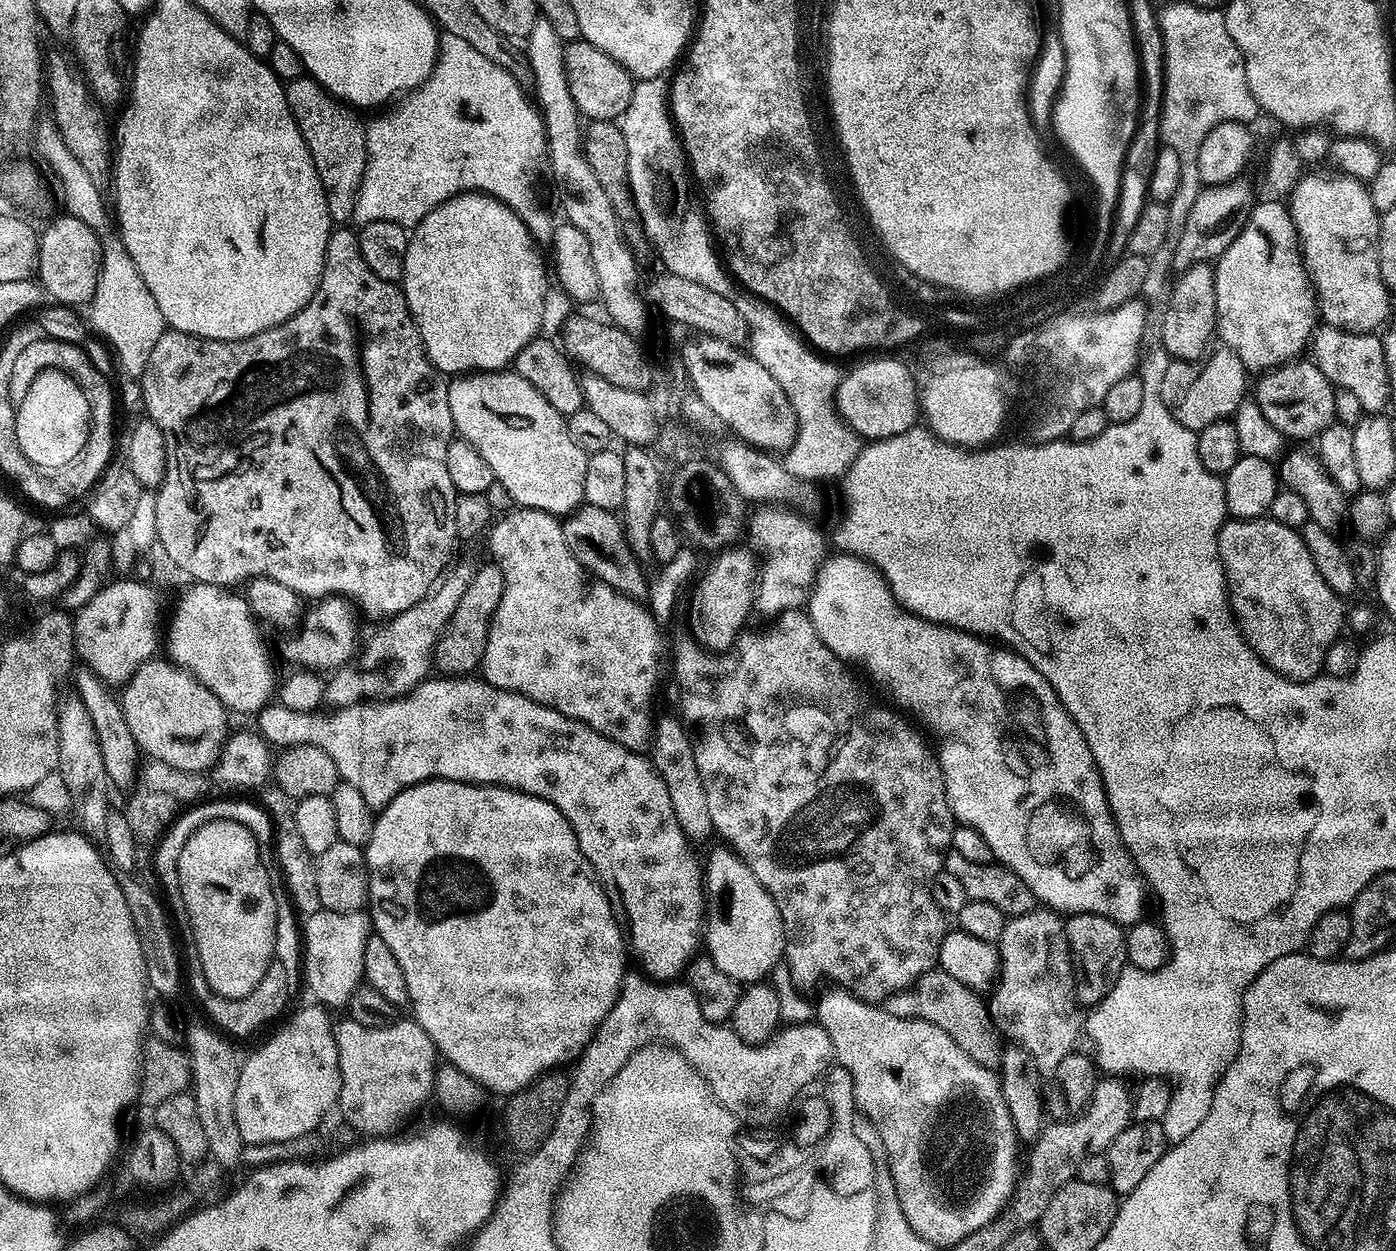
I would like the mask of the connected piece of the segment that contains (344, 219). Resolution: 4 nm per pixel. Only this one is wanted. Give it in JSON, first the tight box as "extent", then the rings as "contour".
{"extent":[285,74,368,226],"contour":[[[305,74],[285,87],[286,102],[302,130],[302,138],[314,158],[314,166],[326,194],[326,206],[333,225],[344,226],[352,220],[358,202],[358,190],[368,161],[366,124],[344,101],[330,95],[317,80]]]}

